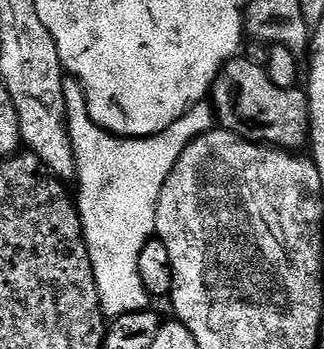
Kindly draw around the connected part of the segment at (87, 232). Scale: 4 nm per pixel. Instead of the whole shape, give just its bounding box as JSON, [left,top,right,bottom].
[63,76,217,319]

